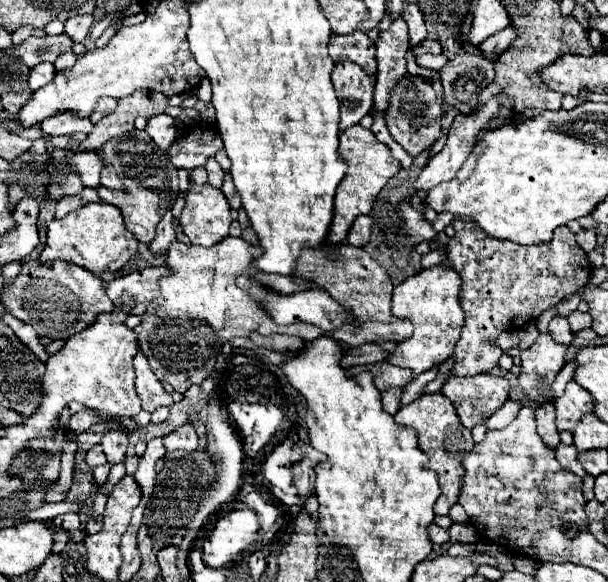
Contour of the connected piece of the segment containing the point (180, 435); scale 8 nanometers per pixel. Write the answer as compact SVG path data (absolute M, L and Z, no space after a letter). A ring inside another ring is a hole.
M184 424L184 428L174 430L174 434L164 438L166 452L192 452L198 448L198 436L196 428L192 424Z

